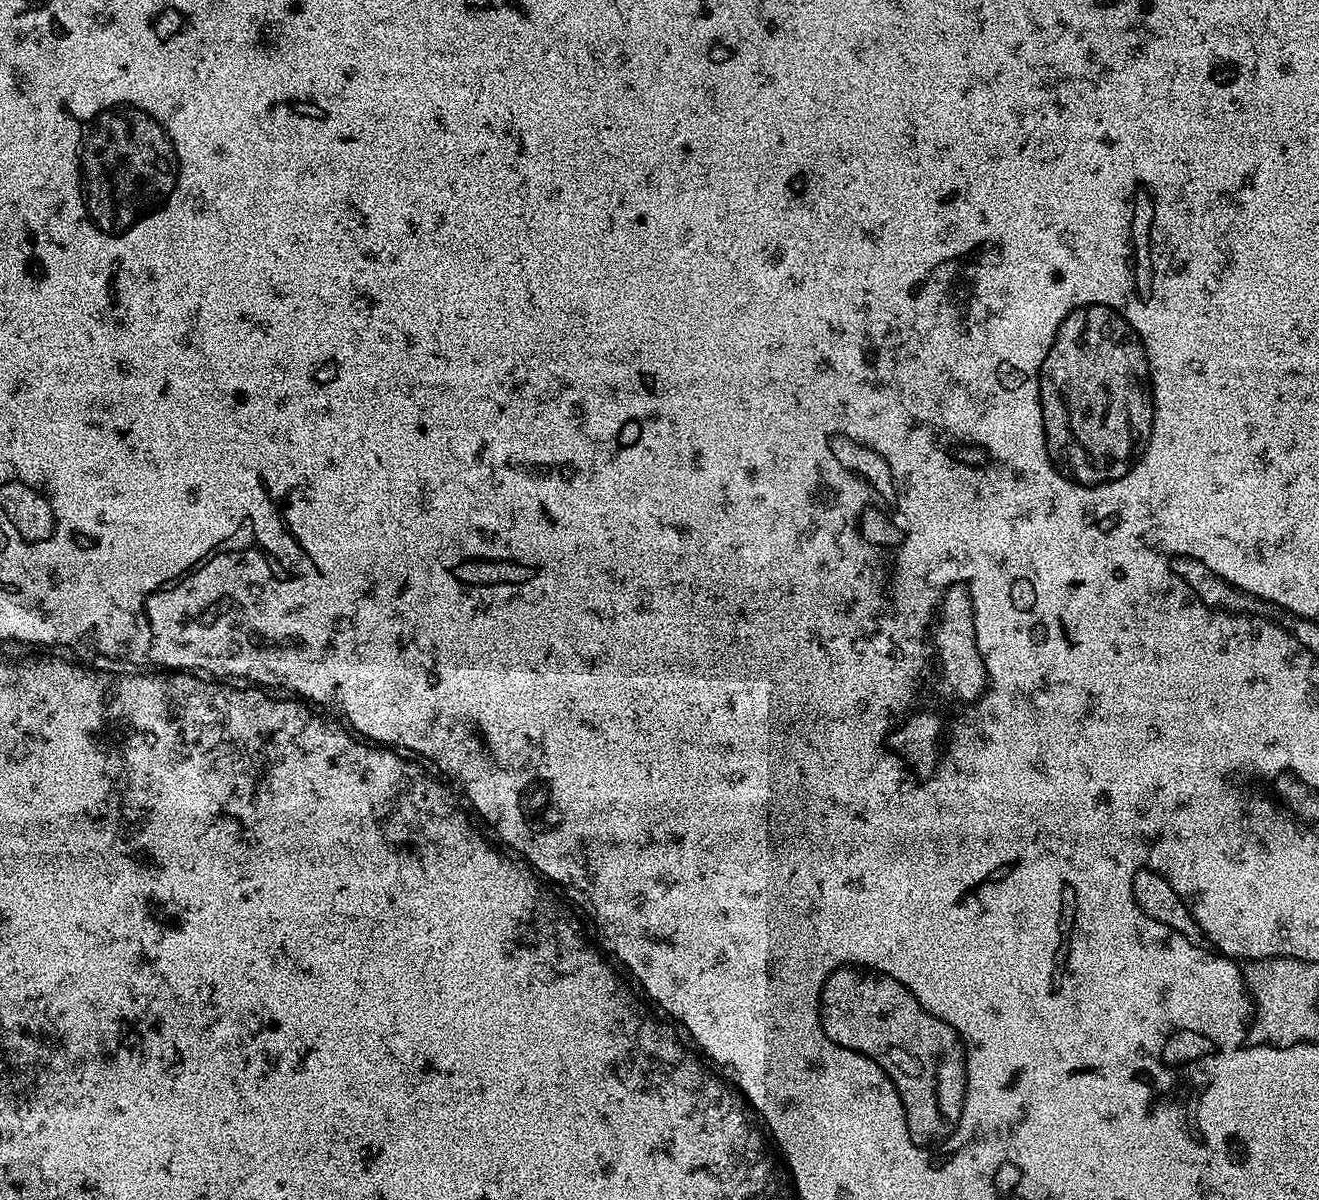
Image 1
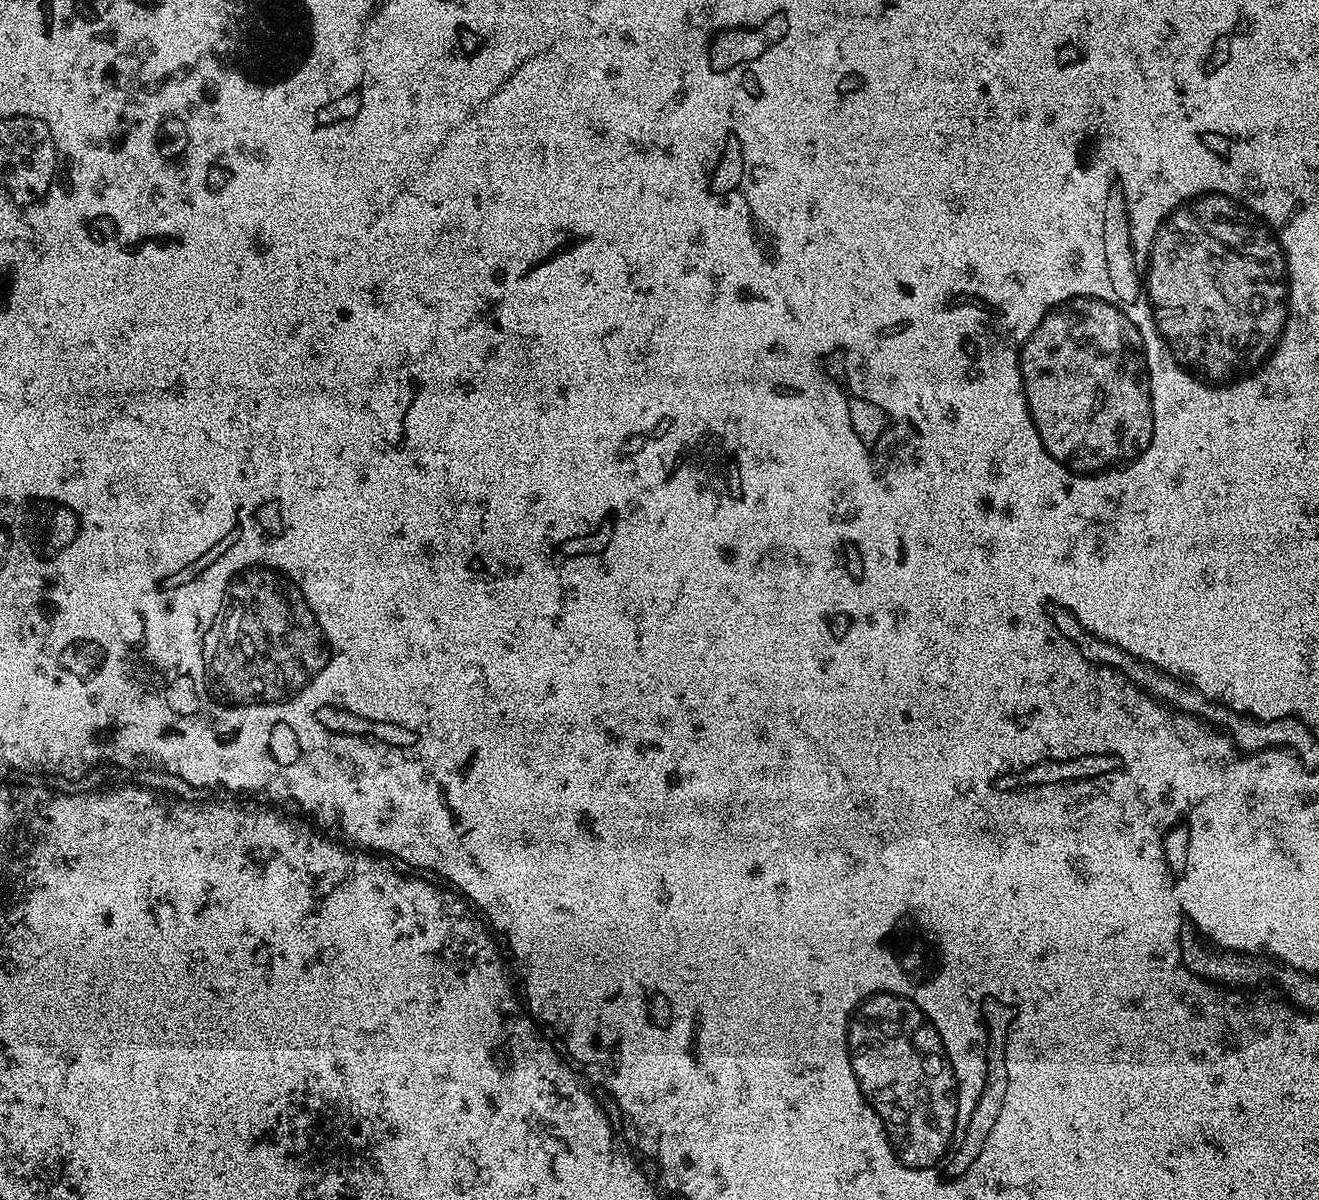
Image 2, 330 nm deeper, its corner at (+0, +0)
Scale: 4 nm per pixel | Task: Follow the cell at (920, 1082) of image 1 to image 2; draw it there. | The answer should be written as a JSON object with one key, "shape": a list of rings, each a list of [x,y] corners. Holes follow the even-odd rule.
{"shape":[[[877,992],[874,1003],[876,1003],[876,1024],[880,1029],[866,1029],[864,1045],[853,1043],[848,1054],[860,1092],[867,1098],[868,1105],[878,1114],[878,1118],[882,1118],[896,1157],[906,1167],[916,1172],[936,1172],[936,1168],[940,1168],[940,1164],[944,1164],[944,1160],[952,1156],[952,1148],[956,1148],[956,1132],[960,1132],[960,1072],[956,1072],[956,1060],[952,1060],[952,1052],[948,1052],[948,1044],[944,1044],[944,1032],[940,1032],[940,1024],[936,1024],[936,1016],[932,1016],[932,1008],[924,1008],[920,1000],[910,1002],[905,996],[896,996],[893,992]]]}

